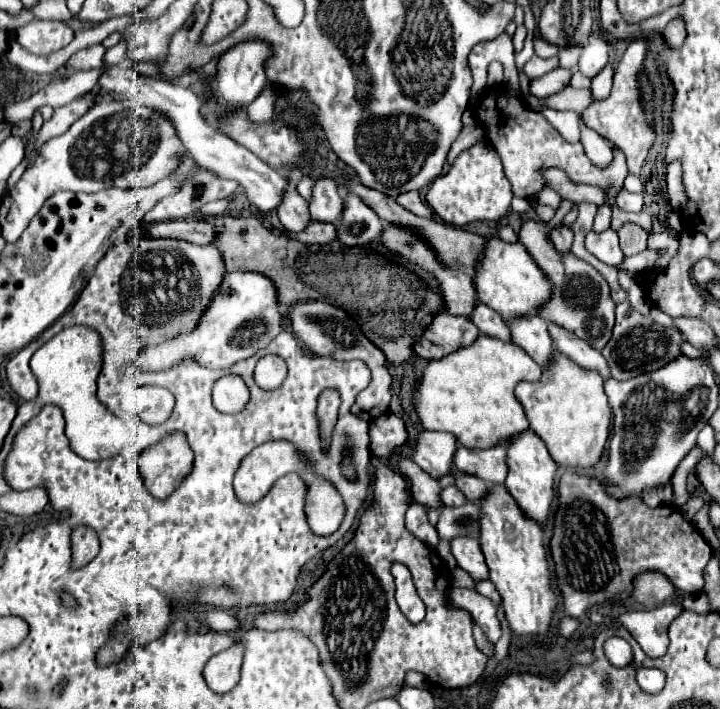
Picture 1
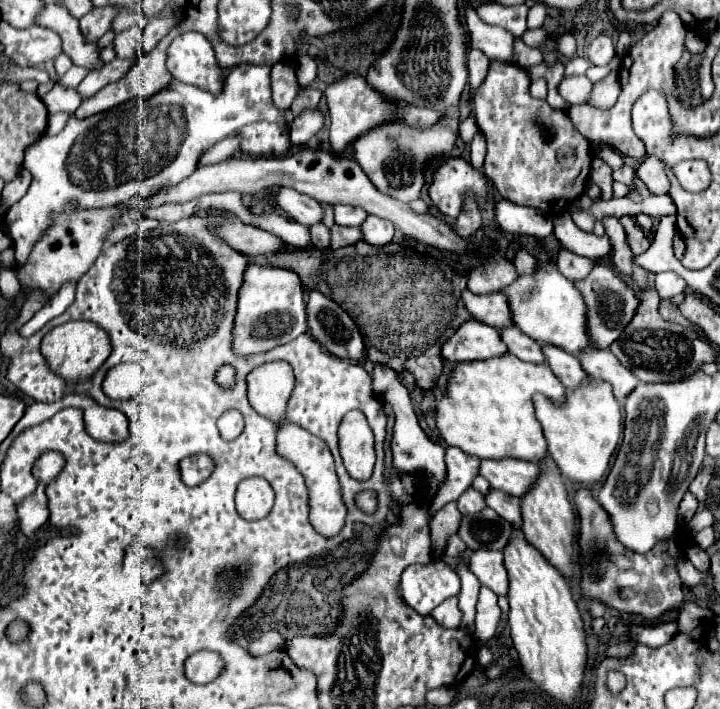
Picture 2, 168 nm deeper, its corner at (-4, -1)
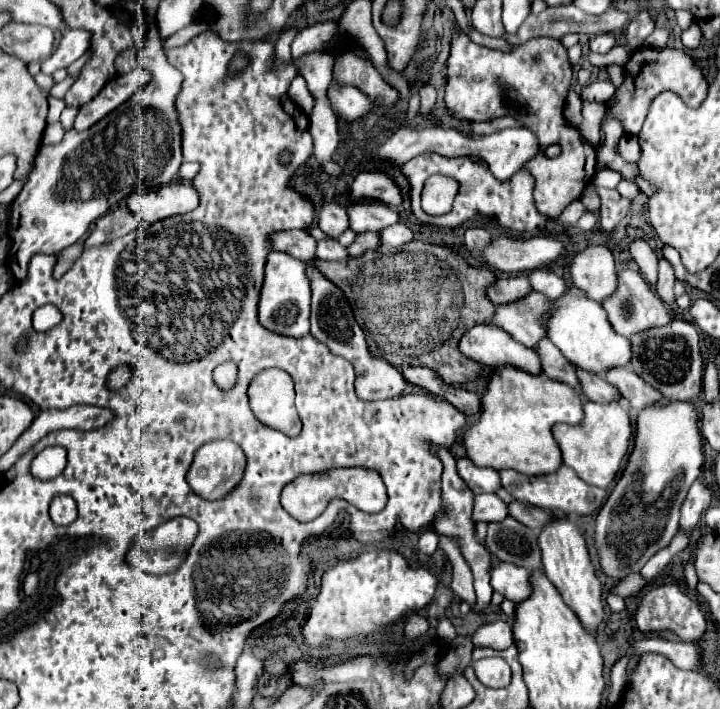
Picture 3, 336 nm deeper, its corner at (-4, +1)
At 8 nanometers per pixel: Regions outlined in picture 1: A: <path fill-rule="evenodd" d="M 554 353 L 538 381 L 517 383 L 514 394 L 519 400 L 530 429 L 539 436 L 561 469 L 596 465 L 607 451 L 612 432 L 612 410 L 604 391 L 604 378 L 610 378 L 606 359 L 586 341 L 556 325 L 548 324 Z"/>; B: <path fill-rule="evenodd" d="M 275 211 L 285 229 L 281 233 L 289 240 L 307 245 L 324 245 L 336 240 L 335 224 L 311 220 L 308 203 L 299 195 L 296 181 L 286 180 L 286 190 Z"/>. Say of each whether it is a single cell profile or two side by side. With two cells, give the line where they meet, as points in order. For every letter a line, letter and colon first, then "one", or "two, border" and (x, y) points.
A: two, border (555, 349), (566, 354), (580, 366), (595, 370), (603, 378)
B: two, border (310, 220), (301, 230), (285, 230)

